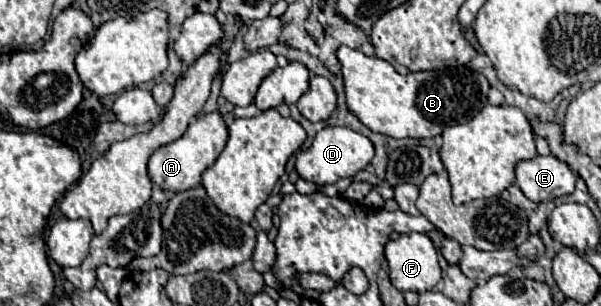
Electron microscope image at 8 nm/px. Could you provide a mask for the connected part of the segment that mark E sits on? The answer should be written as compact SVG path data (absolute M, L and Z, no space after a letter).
M537 156L519 162L515 168L521 192L533 202L547 202L575 190L577 174L555 156Z

